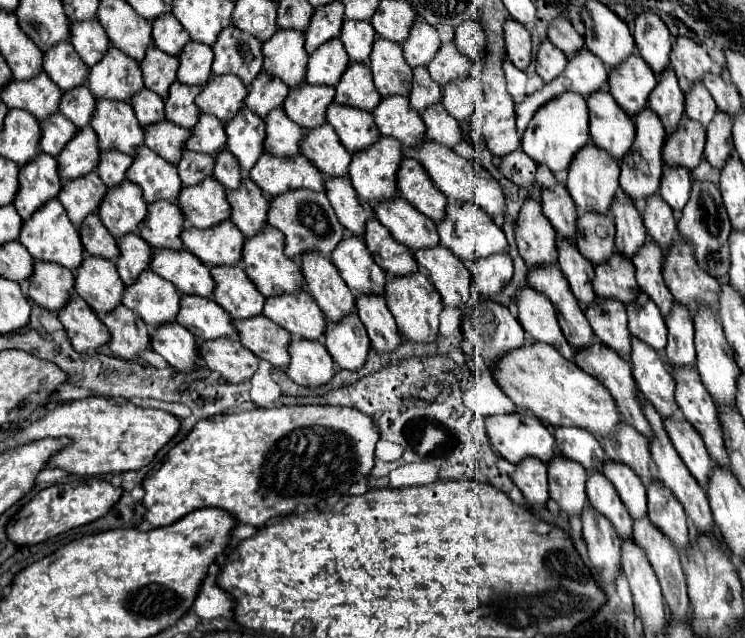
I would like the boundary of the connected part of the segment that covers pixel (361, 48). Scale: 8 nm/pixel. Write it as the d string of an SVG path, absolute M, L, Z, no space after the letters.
M344 20L340 40L344 44L344 50L348 52L352 62L364 62L370 60L370 50L376 34L370 22L364 20Z

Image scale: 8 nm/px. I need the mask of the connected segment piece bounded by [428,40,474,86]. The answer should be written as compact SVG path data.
M454 40L446 42L440 46L440 50L436 52L436 56L432 58L432 62L428 64L428 72L432 74L432 78L444 86L446 82L458 78L458 76L466 76L472 70L472 62L470 58L466 58L464 54L458 52Z

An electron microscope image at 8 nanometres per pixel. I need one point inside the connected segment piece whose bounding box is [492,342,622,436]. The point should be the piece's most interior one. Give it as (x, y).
(535, 377)

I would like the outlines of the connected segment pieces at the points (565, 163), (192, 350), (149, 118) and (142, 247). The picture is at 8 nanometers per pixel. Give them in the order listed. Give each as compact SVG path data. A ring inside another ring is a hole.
M562 92L558 98L546 102L530 120L524 136L522 136L522 150L536 162L546 164L554 174L568 170L574 154L590 142L588 136L588 108L586 100L574 92Z
M176 322L150 328L150 348L180 372L192 372L196 368L198 344L194 336Z
M142 88L132 96L132 108L140 126L148 126L164 120L164 100L158 94L150 92L148 88Z
M136 232L118 238L118 250L120 250L120 256L116 260L118 274L122 282L130 286L140 276L140 272L148 270L152 250Z

